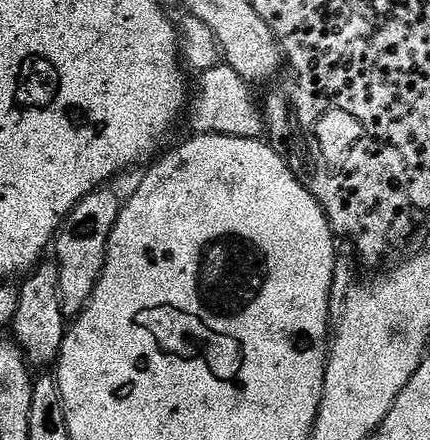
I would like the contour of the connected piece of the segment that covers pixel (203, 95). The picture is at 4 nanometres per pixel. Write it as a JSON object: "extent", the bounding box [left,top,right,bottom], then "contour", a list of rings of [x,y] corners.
{"extent":[189,63,264,138],"contour":[[[222,63],[215,69],[202,72],[199,89],[190,100],[189,114],[196,134],[260,138],[264,134],[264,114],[251,95],[252,88],[239,73]]]}

